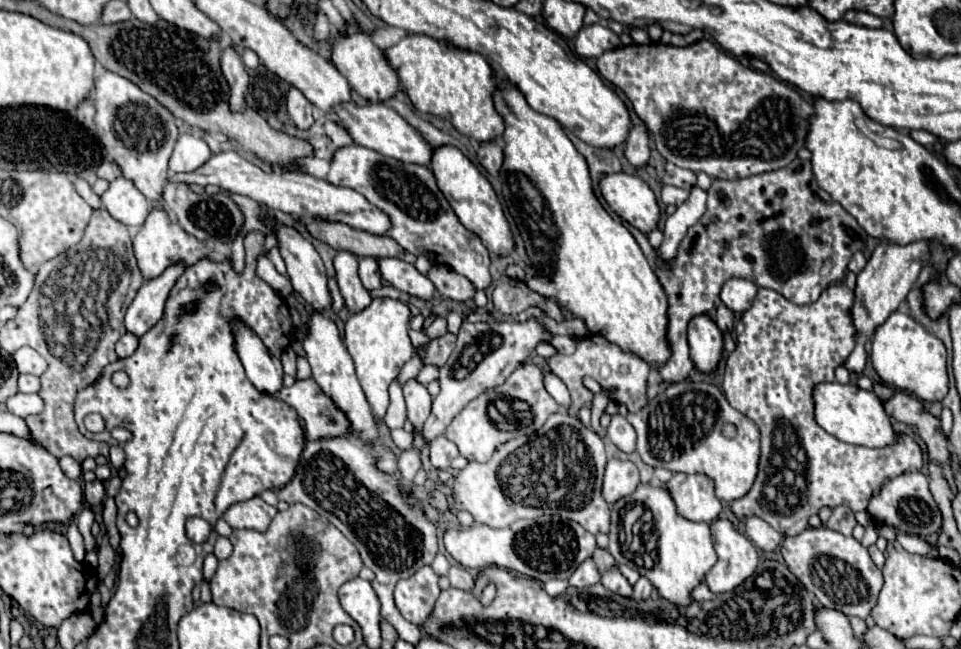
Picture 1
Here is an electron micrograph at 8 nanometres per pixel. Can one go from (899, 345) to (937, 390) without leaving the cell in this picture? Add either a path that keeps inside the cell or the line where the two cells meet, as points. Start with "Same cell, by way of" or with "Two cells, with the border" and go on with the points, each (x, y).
Same cell, by way of (913, 368)

